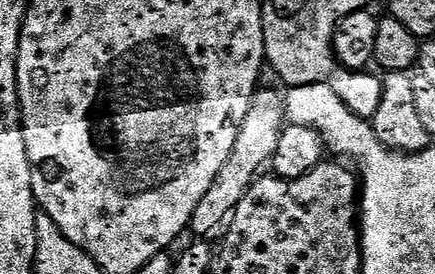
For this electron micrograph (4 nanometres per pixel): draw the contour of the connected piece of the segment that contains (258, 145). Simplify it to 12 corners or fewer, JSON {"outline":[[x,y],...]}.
{"outline":[[256,91],[189,228],[210,237],[270,165],[287,102]]}

